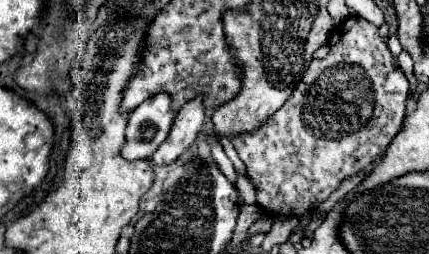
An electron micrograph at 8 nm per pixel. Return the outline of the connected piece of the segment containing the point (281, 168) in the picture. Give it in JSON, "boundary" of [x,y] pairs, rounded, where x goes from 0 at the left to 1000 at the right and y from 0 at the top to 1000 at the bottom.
{"boundary":[[[814,67],[790,91],[767,154],[767,217],[720,248],[716,287],[706,287],[706,319],[697,319],[664,413],[599,516],[538,555],[557,626],[576,657],[576,689],[599,736],[599,807],[655,854],[702,846],[762,791],[809,697],[832,689],[846,665],[865,665],[883,610],[897,602],[911,547],[935,516],[949,382],[953,311],[925,272],[921,224],[902,193],[902,169],[883,146],[879,106],[841,67]]]}

